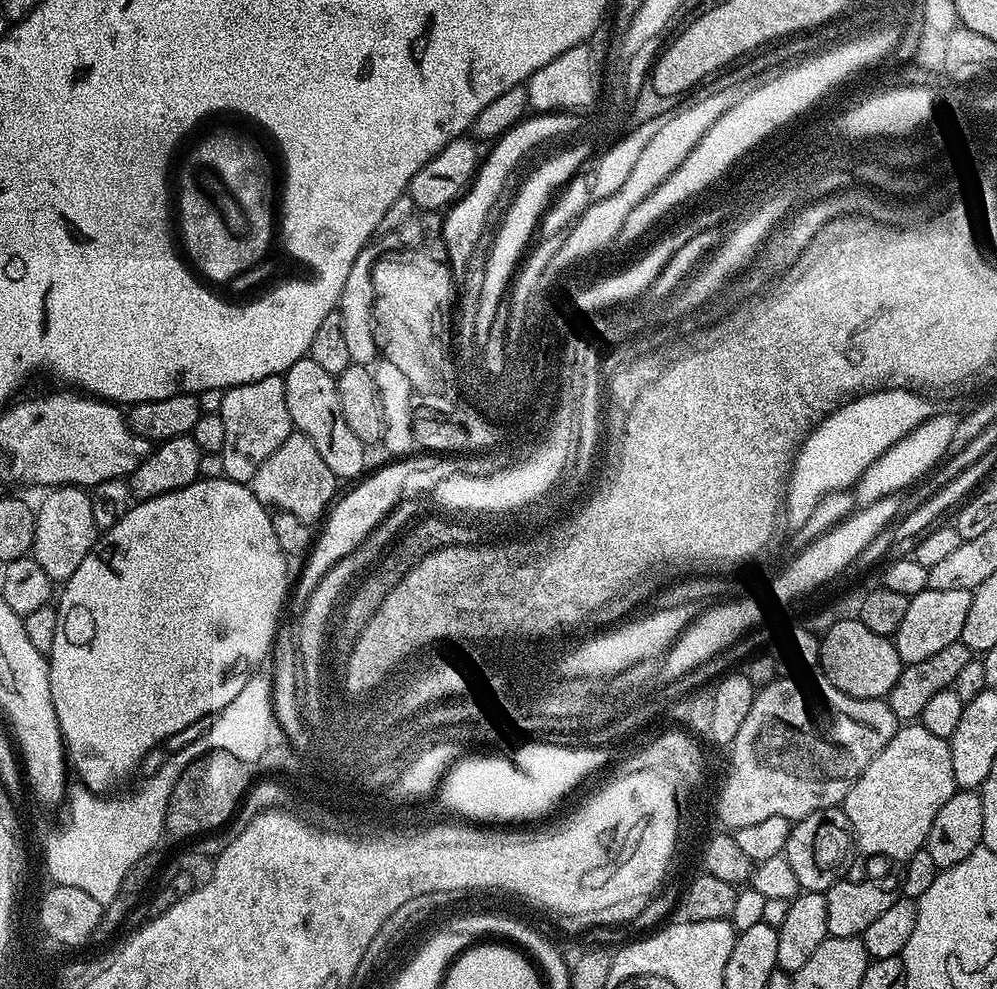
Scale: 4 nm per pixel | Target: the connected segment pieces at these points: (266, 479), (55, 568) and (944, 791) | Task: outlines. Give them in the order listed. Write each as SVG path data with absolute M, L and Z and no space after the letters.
M293 431L286 442L282 442L282 446L266 458L266 462L258 466L258 474L254 474L250 487L260 503L269 509L298 514L298 518L307 524L315 525L329 511L337 495L336 484L338 477L332 473L330 466L326 466L316 444L300 432Z
M56 486L40 508L35 509L36 525L34 526L34 542L31 557L46 570L53 582L67 582L82 566L82 558L95 546L98 539L98 529L94 522L91 495L80 486Z
M908 722L897 727L894 738L866 766L866 770L852 784L846 794L842 811L854 844L868 856L885 856L888 860L907 862L916 852L921 851L928 843L930 826L934 814L946 806L950 797L958 791L954 782L954 766L950 766L949 741L930 734L918 722Z

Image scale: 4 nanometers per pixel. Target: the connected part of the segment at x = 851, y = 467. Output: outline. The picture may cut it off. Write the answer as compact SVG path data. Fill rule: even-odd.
M889 390L861 396L836 409L800 445L786 477L786 512L793 526L801 526L824 496L851 489L856 480L888 448L931 419L934 408L912 390Z

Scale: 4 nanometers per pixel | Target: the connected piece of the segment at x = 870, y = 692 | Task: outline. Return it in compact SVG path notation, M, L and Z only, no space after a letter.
M859 618L837 619L834 625L826 632L826 664L828 660L827 679L840 687L848 696L857 696L860 700L879 700L887 697L888 691L898 680L903 668L899 649L887 636L877 636L863 624Z

